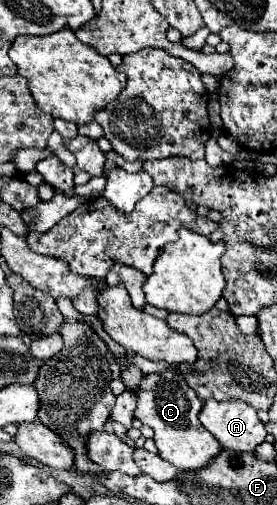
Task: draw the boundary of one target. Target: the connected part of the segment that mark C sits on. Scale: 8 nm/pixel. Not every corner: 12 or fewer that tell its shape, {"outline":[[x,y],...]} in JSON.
{"outline":[[150,373],[134,415],[182,473],[222,451],[182,375]]}

